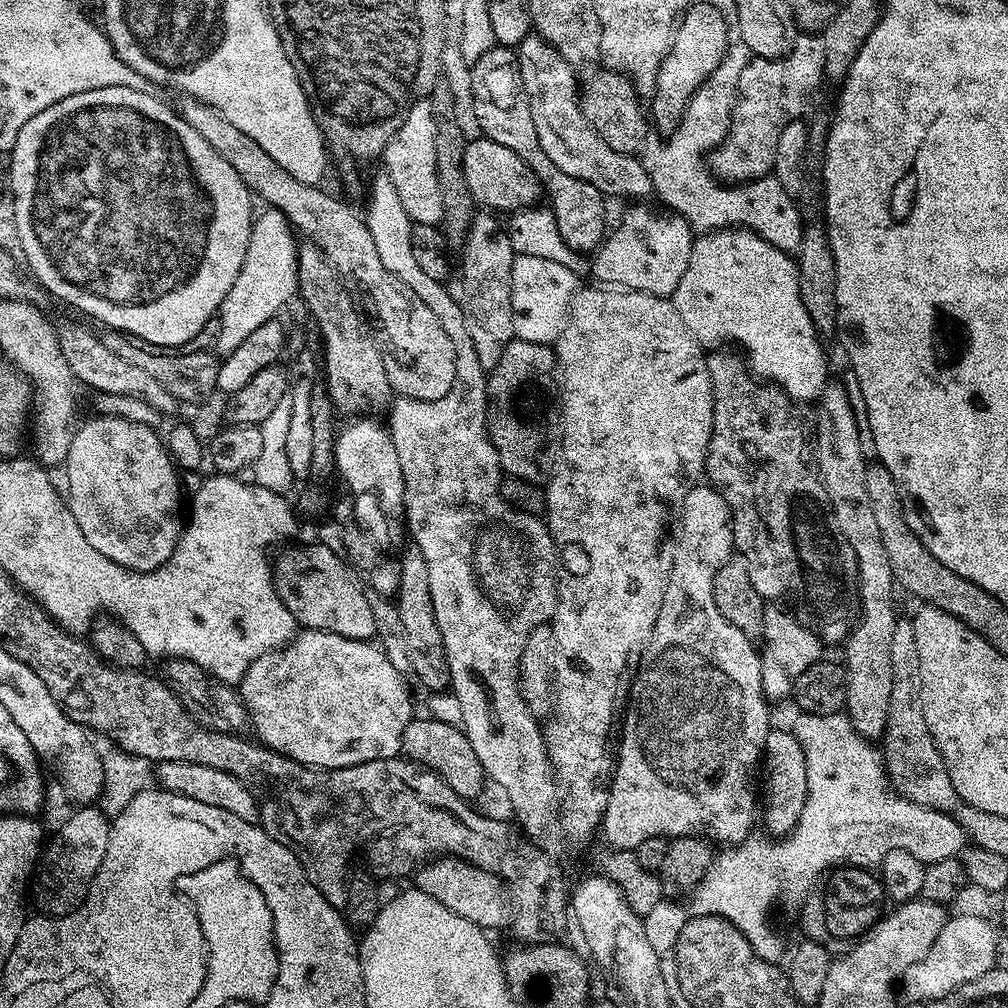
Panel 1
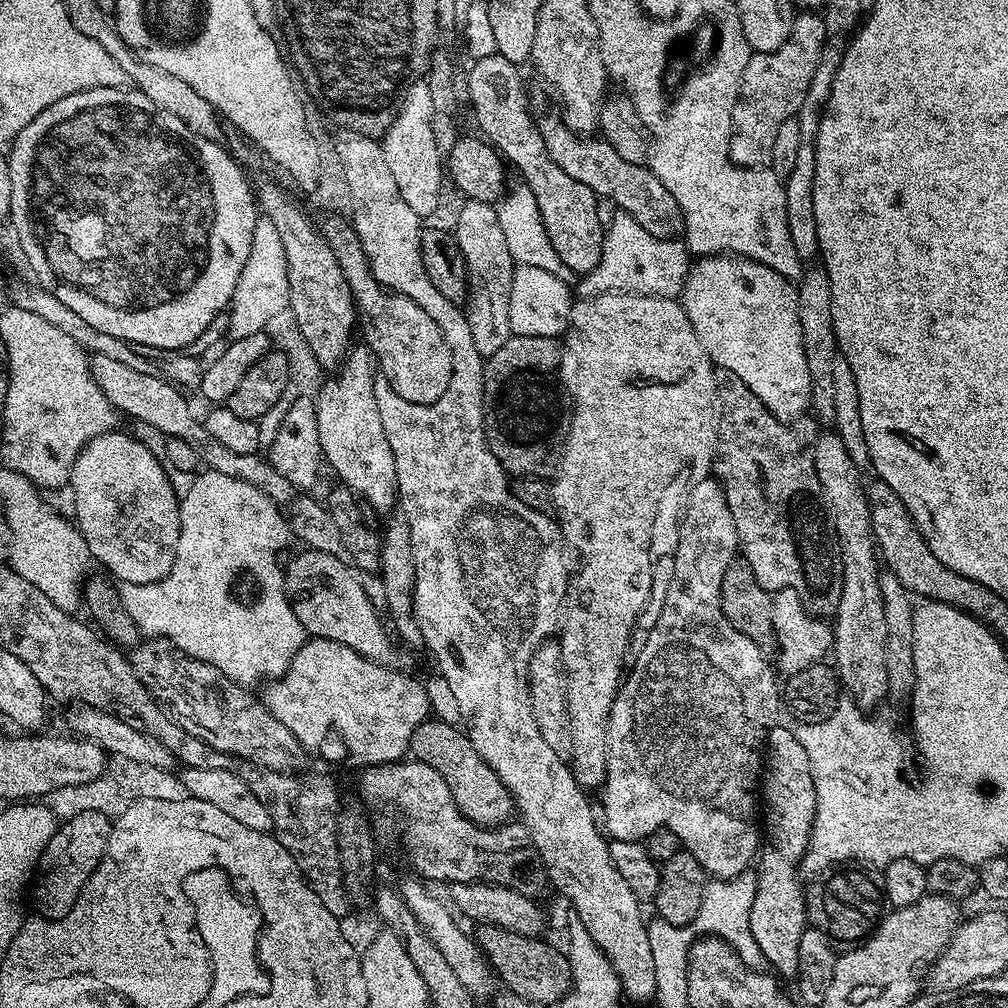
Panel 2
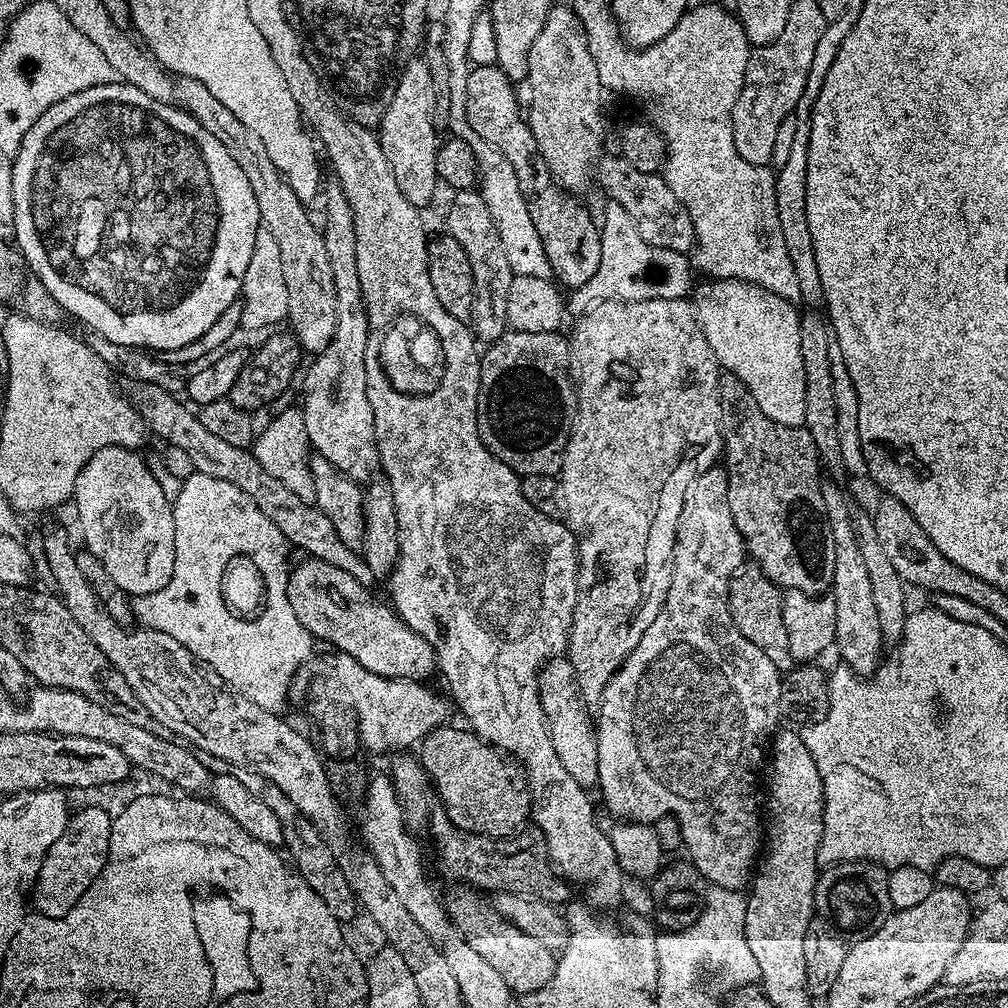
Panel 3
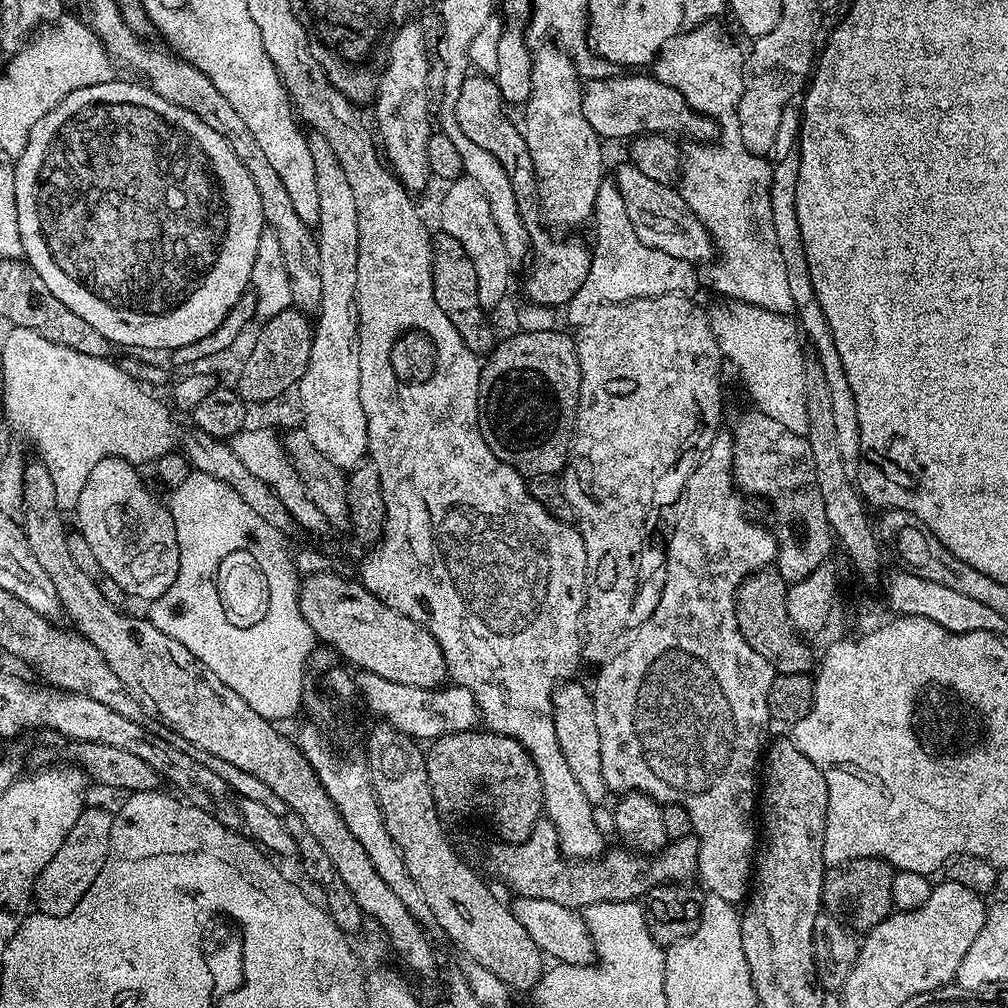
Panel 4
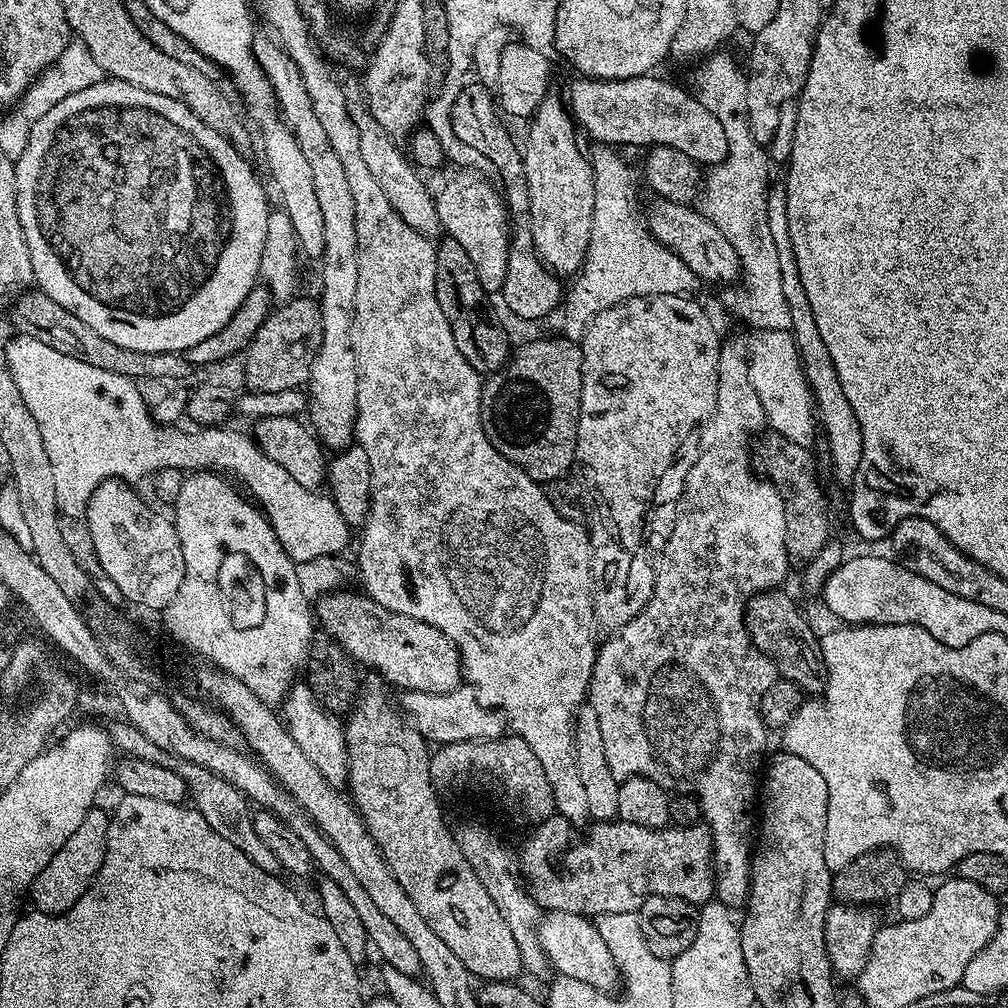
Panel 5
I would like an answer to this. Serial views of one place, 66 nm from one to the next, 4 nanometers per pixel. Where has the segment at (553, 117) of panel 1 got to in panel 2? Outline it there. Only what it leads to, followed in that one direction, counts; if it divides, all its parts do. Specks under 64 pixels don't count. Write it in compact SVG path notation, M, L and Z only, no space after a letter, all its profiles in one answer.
M559 115L539 117L538 127L550 158L554 158L554 162L558 162L558 166L562 166L562 170L566 170L570 178L578 178L582 186L590 186L590 190L594 190L601 201L609 200L617 209L629 212L647 234L652 234L656 238L674 240L683 233L684 219L676 196L670 194L670 190L666 190L648 166L626 162L626 158L619 156L618 150L614 150L614 146L610 146L603 138L589 138L587 135L572 132L564 125Z

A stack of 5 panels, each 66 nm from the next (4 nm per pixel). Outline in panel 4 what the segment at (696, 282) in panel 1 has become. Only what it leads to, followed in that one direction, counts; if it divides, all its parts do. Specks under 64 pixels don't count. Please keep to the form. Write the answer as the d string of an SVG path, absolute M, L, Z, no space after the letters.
M737 300L720 302L720 305L710 312L710 319L721 357L727 363L729 360L740 371L740 376L756 403L753 405L774 418L774 422L786 426L786 430L794 430L794 434L807 436L804 385L806 356L805 353L800 353L802 336L798 331L797 321Z

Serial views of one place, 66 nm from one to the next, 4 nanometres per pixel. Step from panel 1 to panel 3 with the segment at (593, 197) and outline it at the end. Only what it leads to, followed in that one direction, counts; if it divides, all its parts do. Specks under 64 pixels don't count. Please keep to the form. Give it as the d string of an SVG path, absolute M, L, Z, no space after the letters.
M497 63L475 65L466 84L468 121L479 137L498 146L506 154L507 161L514 166L522 194L529 206L530 217L545 246L552 275L565 289L571 290L590 282L601 261L602 242L598 220L588 213L579 195L561 188L550 174L538 150L538 142L534 142L534 134L522 111L521 101L520 104L516 101L516 88L514 81L503 73Z

